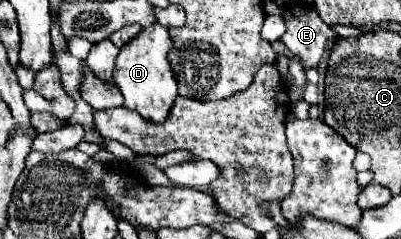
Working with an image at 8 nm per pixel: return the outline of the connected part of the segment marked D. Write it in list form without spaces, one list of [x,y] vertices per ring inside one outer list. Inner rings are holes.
[[[154,23],[142,27],[142,31],[120,49],[120,55],[116,59],[118,67],[116,67],[114,83],[124,95],[124,107],[138,111],[148,121],[156,121],[156,123],[164,121],[164,117],[168,117],[174,99],[178,97],[176,77],[168,61],[170,51],[172,51],[172,39],[168,31],[162,25]]]

